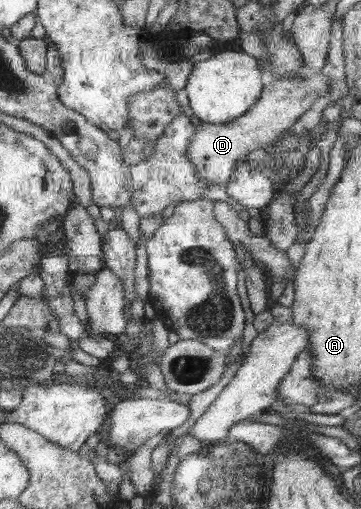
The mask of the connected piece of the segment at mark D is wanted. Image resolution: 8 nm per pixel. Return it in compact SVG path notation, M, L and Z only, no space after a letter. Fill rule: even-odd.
M322 73L316 77L268 79L268 84L259 98L245 115L226 124L204 122L197 125L197 132L189 144L189 161L195 165L195 178L207 179L209 183L223 186L236 170L240 159L249 155L253 149L270 146L283 135L286 129L293 127L295 121L311 109L319 97L329 94L328 82Z

